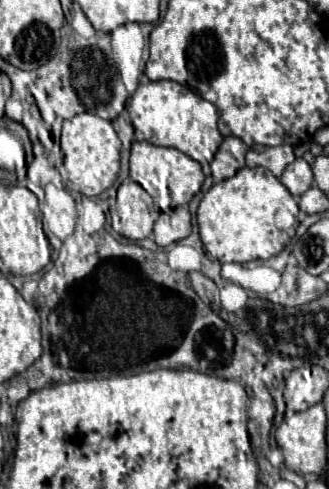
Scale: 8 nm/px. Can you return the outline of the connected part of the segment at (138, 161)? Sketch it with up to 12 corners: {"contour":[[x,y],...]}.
{"contour":[[132,144],[129,176],[153,226],[187,205],[205,179],[179,149]]}

